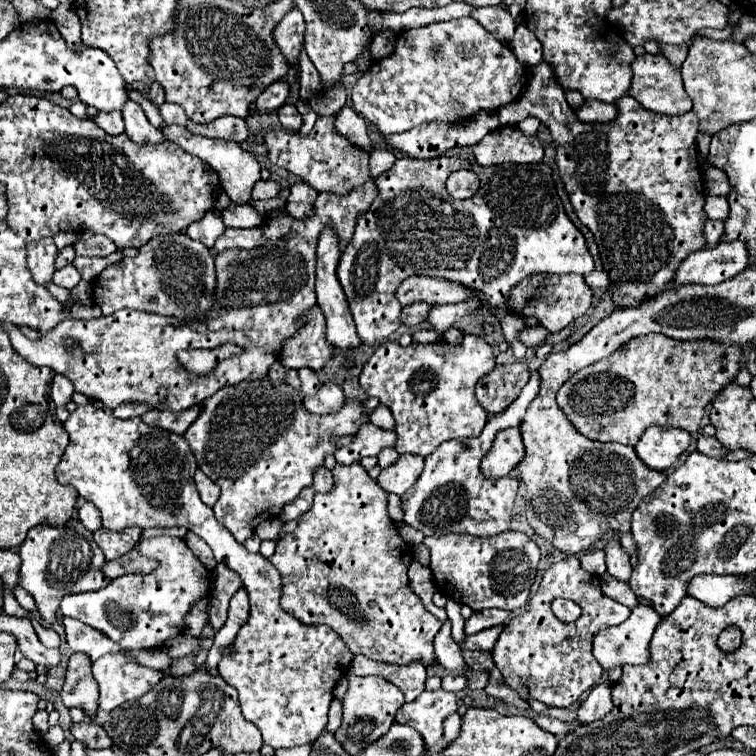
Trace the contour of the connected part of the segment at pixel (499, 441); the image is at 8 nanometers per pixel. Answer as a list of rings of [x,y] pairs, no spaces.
[[[505,428],[495,434],[493,448],[481,460],[481,474],[485,478],[501,478],[523,458],[525,446],[521,446],[519,428]]]

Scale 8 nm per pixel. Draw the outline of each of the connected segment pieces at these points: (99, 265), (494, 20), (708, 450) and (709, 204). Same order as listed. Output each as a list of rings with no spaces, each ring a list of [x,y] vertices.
[[[115,252],[109,254],[109,256],[105,256],[105,258],[81,258],[81,256],[77,256],[77,258],[73,260],[73,266],[79,270],[79,274],[83,276],[83,280],[91,282],[91,280],[95,280],[111,262],[119,262],[119,260],[121,260],[121,258],[115,258]]]
[[[489,6],[489,8],[475,8],[471,14],[483,28],[487,28],[499,42],[509,44],[515,32],[515,22],[505,6]]]
[[[699,436],[697,450],[711,458],[725,458],[729,454],[729,450],[725,450],[725,446],[717,438],[709,438],[709,436]]]
[[[707,196],[707,202],[705,202],[705,212],[711,220],[725,220],[729,216],[729,204],[727,204],[727,198],[725,196]]]

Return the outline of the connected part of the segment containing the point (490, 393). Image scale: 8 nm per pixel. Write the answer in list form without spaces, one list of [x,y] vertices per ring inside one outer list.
[[[497,364],[489,374],[479,378],[475,394],[487,414],[495,416],[503,412],[523,390],[529,380],[525,364]]]

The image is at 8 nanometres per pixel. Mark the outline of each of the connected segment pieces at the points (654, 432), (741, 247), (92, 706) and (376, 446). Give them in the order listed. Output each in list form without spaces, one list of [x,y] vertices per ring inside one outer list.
[[[649,426],[641,440],[635,444],[635,452],[645,466],[657,472],[665,472],[687,450],[687,446],[689,432],[677,428]]]
[[[721,242],[715,248],[703,248],[689,254],[677,270],[675,286],[681,284],[719,284],[733,278],[749,266],[745,242]]]
[[[73,654],[69,658],[61,696],[65,706],[69,708],[79,706],[85,710],[89,718],[93,720],[97,718],[99,690],[97,690],[97,680],[91,674],[91,662],[89,658],[85,658],[85,654]]]
[[[365,422],[361,424],[353,444],[335,450],[335,458],[339,464],[351,464],[359,462],[365,456],[377,456],[383,448],[393,444],[395,444],[395,432],[387,432],[375,426],[373,422]]]

